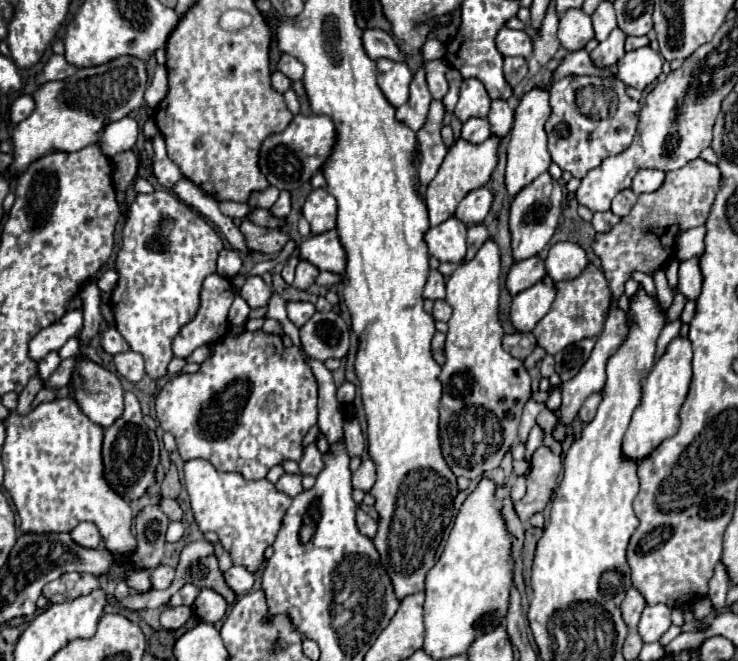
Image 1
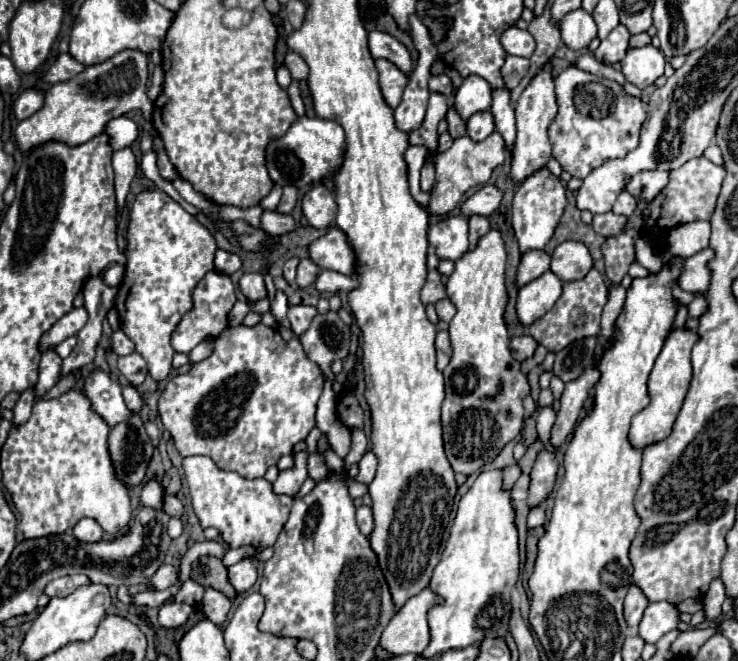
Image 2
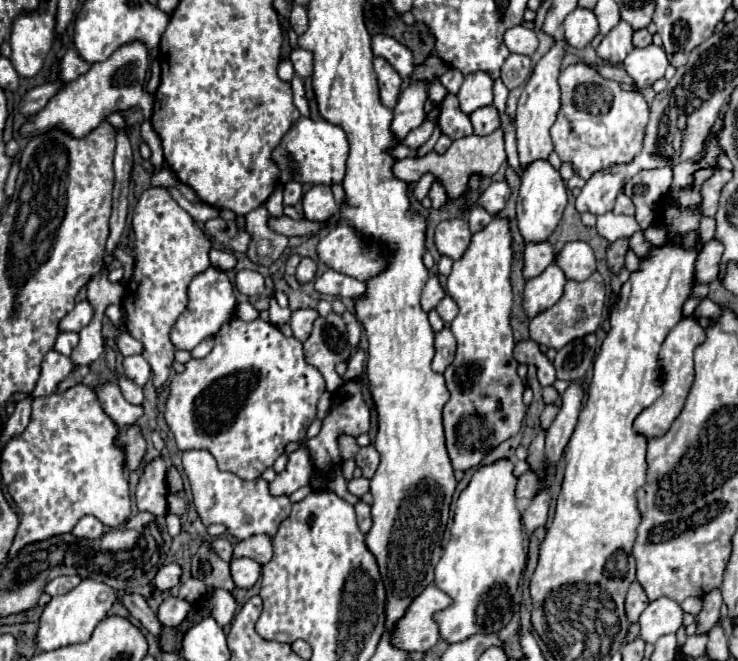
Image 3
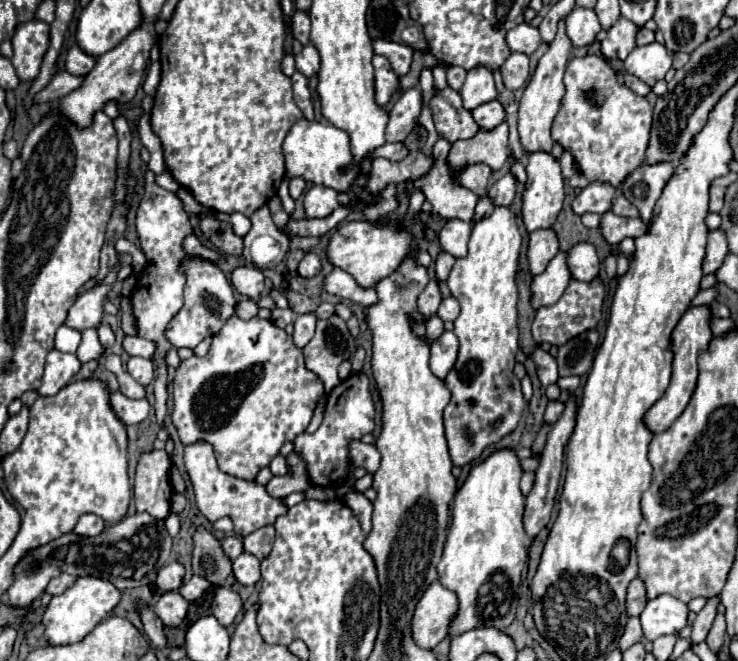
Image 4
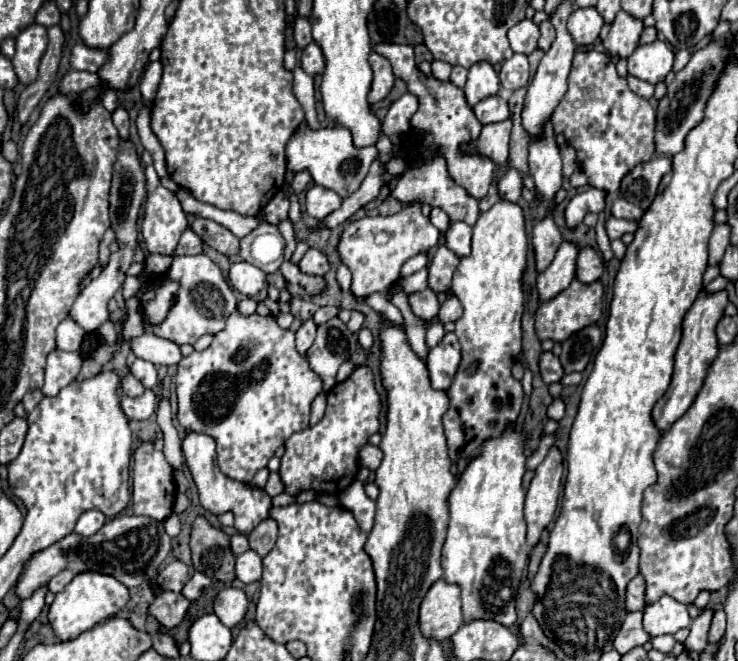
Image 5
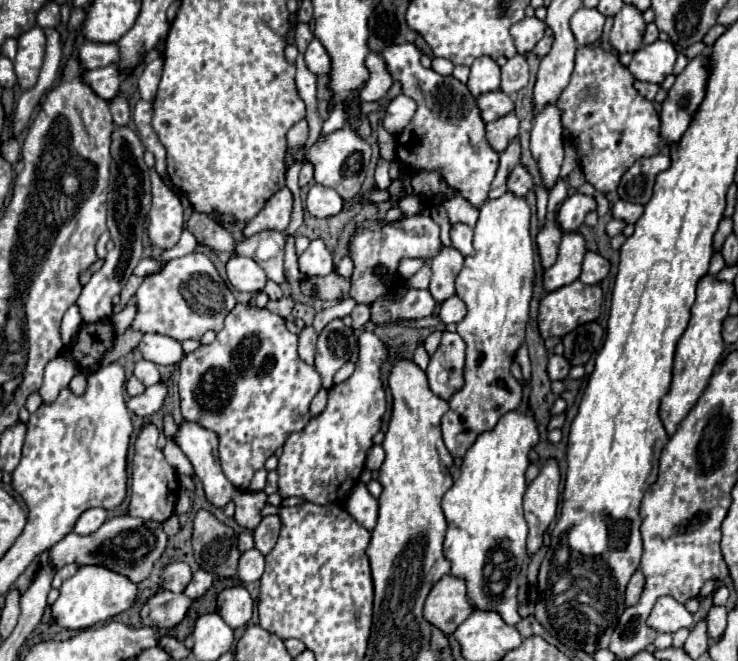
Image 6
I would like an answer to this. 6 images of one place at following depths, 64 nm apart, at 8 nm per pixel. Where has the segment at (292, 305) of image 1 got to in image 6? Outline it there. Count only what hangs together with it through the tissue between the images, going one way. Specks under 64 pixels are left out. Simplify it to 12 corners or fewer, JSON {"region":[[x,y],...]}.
{"region":[[306,326],[298,334],[298,354],[304,362],[314,362],[316,330]]}

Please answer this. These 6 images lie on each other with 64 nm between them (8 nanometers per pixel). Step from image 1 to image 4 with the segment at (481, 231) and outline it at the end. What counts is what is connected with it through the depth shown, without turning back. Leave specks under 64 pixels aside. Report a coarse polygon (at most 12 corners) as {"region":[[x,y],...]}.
{"region":[[482,198],[476,204],[472,224],[492,214],[490,198]]}

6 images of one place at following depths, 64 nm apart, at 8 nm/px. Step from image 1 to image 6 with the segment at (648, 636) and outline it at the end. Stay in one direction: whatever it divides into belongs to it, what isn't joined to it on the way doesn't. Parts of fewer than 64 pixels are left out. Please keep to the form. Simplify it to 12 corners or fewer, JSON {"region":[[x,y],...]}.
{"region":[[672,596],[648,616],[656,632],[692,628],[694,616]]}

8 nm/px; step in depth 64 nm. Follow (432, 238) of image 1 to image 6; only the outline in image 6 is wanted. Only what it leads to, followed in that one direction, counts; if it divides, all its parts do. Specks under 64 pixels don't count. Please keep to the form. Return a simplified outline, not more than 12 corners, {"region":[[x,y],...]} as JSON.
{"region":[[452,224],[450,240],[462,256],[470,256],[472,228]]}

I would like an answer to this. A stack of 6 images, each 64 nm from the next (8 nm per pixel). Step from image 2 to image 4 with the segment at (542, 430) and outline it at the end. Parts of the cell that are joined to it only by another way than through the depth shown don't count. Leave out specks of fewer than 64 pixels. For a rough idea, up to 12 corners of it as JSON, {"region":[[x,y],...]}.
{"region":[[550,402],[544,412],[546,424],[554,424],[564,412],[562,402]]}

